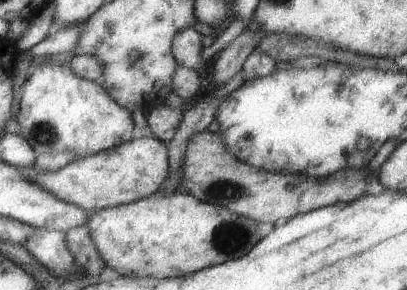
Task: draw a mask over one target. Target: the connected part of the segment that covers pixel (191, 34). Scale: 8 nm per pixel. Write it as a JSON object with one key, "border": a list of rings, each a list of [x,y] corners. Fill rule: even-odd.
{"border":[[[194,27],[183,29],[175,34],[172,40],[171,52],[178,65],[198,70],[206,62],[202,59],[202,36]]]}

